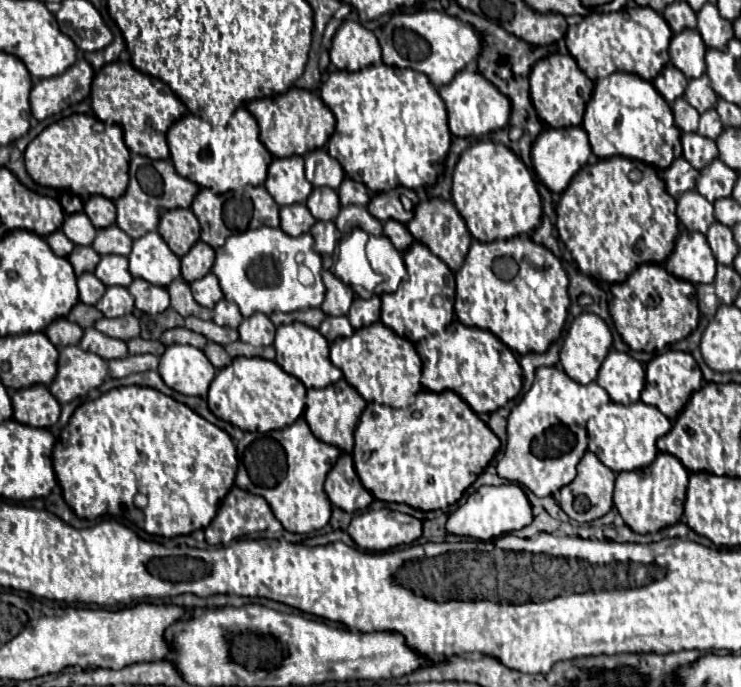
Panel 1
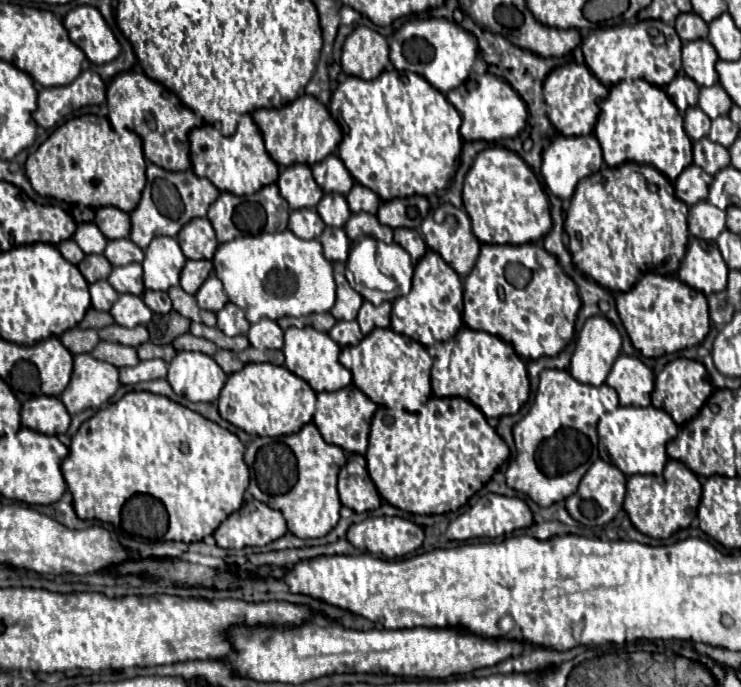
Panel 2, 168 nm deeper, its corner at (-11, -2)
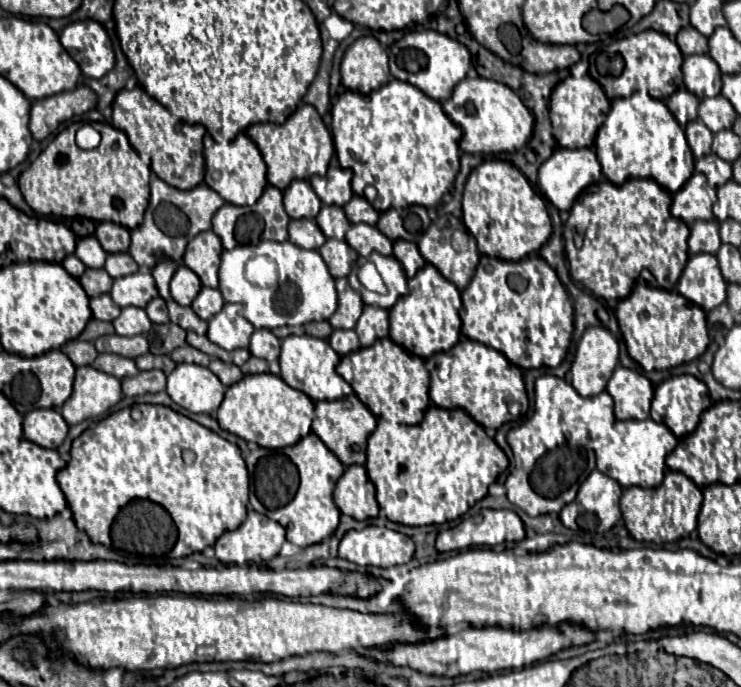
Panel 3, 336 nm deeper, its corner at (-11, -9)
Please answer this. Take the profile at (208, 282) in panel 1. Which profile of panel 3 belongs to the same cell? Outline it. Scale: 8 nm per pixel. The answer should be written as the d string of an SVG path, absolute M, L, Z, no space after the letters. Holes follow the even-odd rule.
M202 288L198 292L198 296L192 302L192 310L202 318L202 320L210 320L214 314L218 314L224 306L224 298L220 294L220 290L214 288Z

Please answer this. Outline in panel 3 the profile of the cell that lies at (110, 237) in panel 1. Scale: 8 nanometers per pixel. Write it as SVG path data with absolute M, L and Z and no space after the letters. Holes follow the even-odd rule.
M120 252L120 254L108 254L104 270L112 278L122 278L122 276L138 272L138 266L136 266L136 262L132 262L132 256L128 252Z

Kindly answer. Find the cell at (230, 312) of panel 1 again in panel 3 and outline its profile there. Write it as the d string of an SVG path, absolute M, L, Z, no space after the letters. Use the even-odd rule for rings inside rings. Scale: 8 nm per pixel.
M224 304L224 308L208 320L208 340L224 350L248 348L254 326L242 316L240 304Z

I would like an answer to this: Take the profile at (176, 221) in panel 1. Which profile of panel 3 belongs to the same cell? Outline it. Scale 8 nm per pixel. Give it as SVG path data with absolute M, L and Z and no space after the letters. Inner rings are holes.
M208 230L204 234L198 234L192 242L188 242L184 264L200 278L202 286L218 288L220 254L222 254L222 242L212 230Z

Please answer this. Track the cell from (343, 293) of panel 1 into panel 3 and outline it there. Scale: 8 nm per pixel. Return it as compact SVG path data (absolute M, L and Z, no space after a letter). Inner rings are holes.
M346 278L336 280L336 290L338 290L338 310L336 314L330 316L328 322L332 328L354 328L364 308L362 298L358 292L350 288Z

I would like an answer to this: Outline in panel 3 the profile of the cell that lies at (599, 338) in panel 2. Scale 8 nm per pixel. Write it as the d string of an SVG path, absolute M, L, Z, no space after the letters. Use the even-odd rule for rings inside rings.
M592 326L588 328L576 348L576 358L570 368L570 384L576 388L580 396L594 396L600 394L606 388L608 378L612 376L614 368L618 366L618 342L612 336L608 328L602 326Z

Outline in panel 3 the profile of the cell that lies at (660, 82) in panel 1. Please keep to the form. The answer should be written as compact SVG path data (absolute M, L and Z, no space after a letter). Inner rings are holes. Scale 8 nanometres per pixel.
M684 88L672 94L672 98L666 100L666 106L680 126L686 126L688 122L698 118L698 98L694 94L688 94L688 90Z

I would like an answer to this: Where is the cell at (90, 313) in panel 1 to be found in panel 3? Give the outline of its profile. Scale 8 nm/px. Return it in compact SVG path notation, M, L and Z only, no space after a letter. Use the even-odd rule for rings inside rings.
M92 318L92 320L88 322L88 326L84 328L84 334L80 334L80 340L94 342L96 338L106 336L106 334L114 334L114 326L112 326L110 322L102 322L102 320Z

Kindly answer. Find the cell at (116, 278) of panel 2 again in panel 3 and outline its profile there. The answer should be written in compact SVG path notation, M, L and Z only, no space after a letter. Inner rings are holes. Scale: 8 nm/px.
M136 272L124 278L116 278L110 296L120 308L144 308L152 298L158 296L158 290L150 272Z

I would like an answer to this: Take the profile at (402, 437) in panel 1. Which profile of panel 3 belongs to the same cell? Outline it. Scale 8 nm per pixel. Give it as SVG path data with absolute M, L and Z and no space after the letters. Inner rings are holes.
M432 406L426 410L424 420L416 426L392 424L380 418L367 444L366 470L376 486L378 504L386 512L388 520L406 526L444 524L460 519L470 506L474 506L474 502L488 494L488 486L508 467L508 458L498 444L460 408L446 410Z

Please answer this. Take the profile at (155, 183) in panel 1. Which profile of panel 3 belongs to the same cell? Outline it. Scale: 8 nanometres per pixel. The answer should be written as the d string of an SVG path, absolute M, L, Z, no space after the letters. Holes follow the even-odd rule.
M152 176L150 180L150 204L144 214L144 222L134 228L132 242L130 242L130 256L136 260L142 268L154 268L160 260L160 256L168 256L176 262L182 260L186 252L186 244L200 232L212 228L212 216L222 208L226 202L206 184L196 186L194 190L176 190L174 186L168 186L160 178Z

